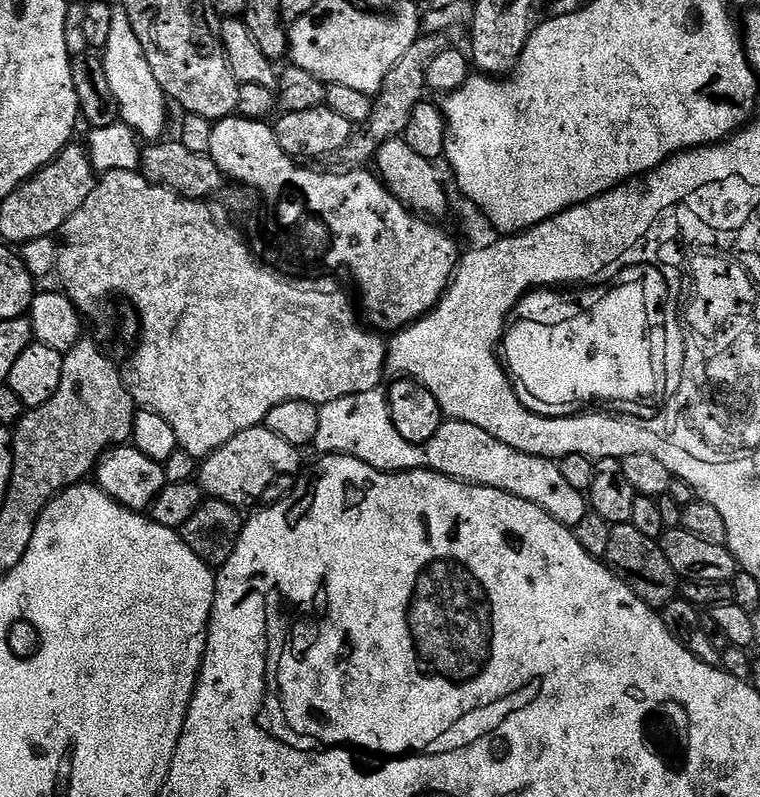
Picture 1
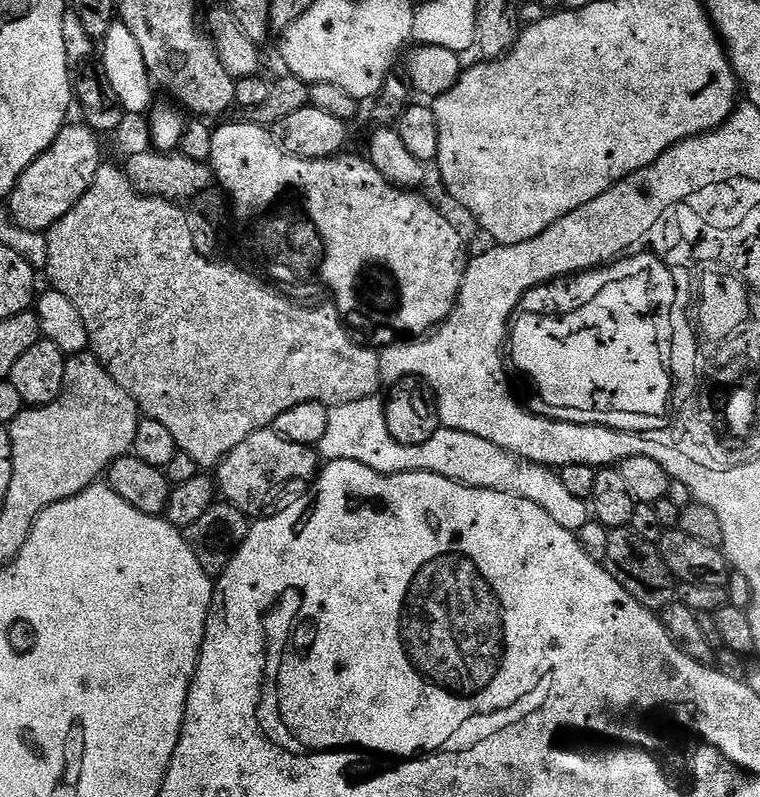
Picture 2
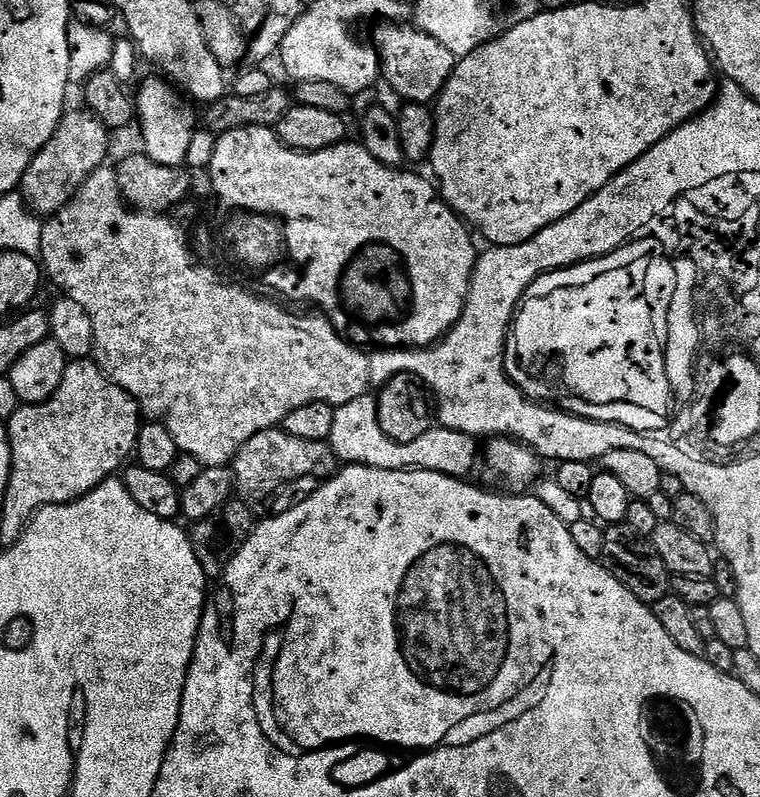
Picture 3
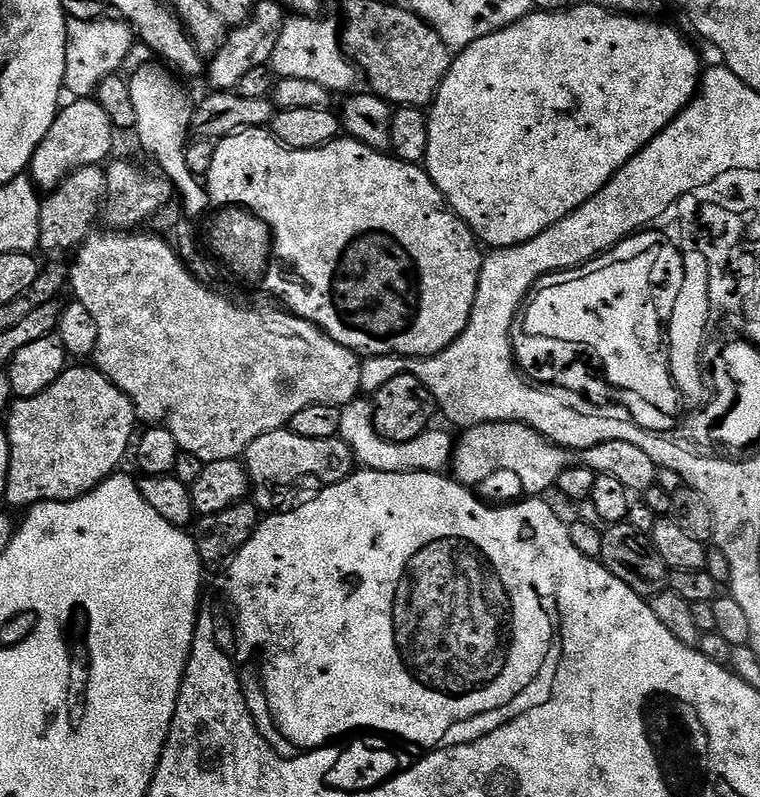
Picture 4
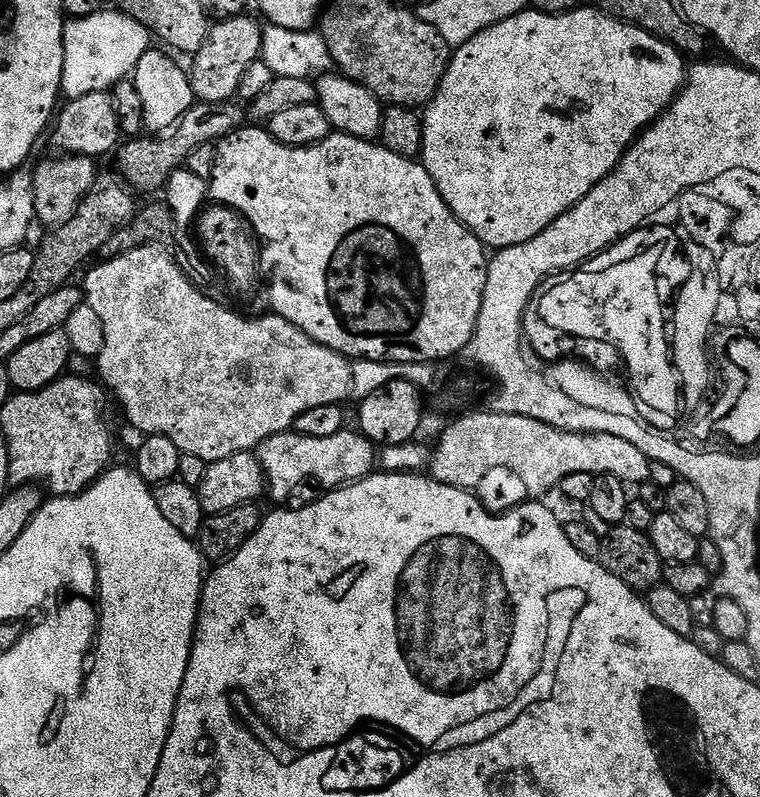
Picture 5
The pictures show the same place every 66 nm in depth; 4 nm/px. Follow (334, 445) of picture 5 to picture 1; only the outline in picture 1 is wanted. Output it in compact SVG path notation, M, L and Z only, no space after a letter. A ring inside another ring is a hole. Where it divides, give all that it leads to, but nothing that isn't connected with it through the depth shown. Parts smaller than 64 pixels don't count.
M266 427L242 430L242 434L234 434L234 438L226 442L226 446L203 457L201 464L204 465L201 466L198 477L201 493L205 497L221 500L241 510L251 509L261 503L259 500L267 494L268 487L275 480L299 470L300 456L301 449L290 446L290 442L278 438L278 434Z

